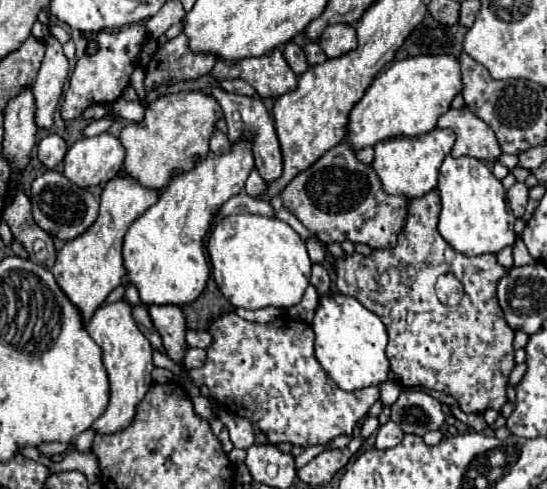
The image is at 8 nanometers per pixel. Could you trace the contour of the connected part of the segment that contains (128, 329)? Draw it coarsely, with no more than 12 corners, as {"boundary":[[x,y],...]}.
{"boundary":[[129,302],[95,310],[109,406],[91,424],[115,434],[133,422],[151,380],[153,348]]}

